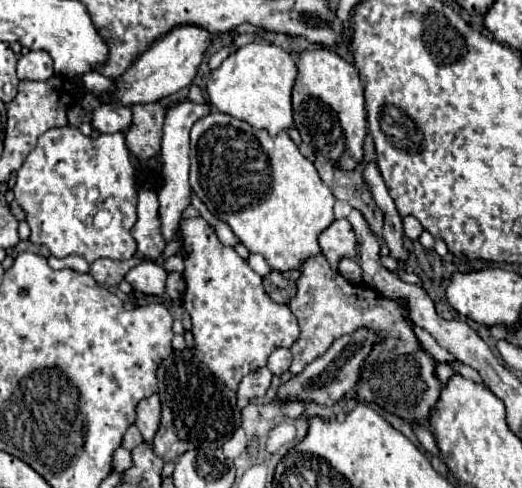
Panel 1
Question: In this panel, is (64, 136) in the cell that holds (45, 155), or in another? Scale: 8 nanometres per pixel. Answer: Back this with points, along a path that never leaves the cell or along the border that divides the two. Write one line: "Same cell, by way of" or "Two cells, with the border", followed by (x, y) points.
Same cell, by way of (61, 152)

